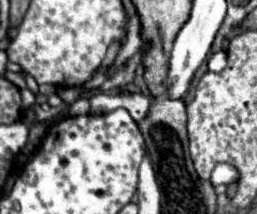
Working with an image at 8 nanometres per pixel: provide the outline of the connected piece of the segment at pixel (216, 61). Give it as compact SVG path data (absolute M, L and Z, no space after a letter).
M221 50L221 52L215 52L209 56L209 70L211 72L221 72L227 64L227 54Z

